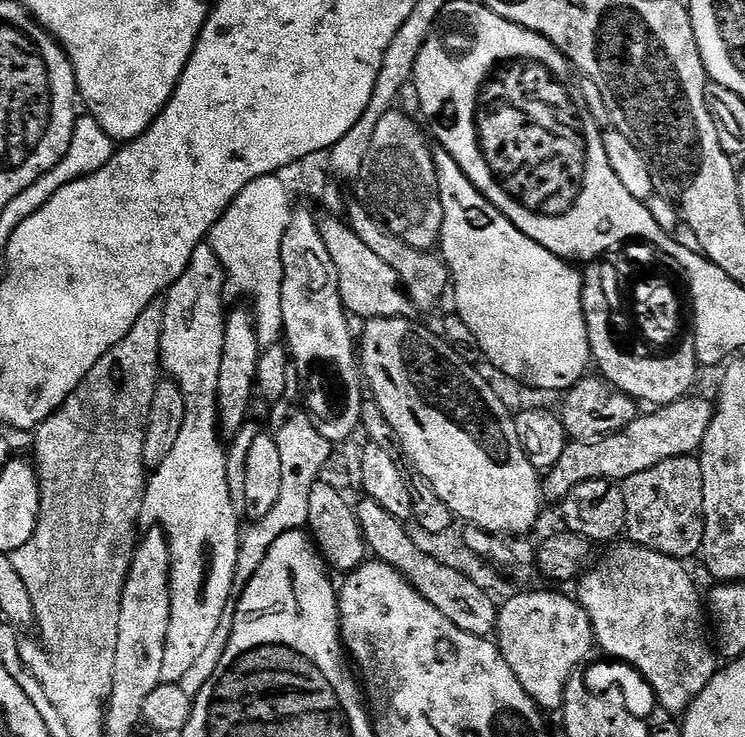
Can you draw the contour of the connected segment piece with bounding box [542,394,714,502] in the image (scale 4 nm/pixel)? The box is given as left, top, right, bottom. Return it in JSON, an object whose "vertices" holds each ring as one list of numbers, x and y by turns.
{"vertices":[[692,394,664,407,657,407,650,411,652,413,649,416,637,415,636,420,630,422,630,426,626,426,623,432,613,432,610,436,601,436,599,440,578,440,568,443,566,450,562,450,562,458,558,458,556,465,543,473,543,499,563,502,566,494,570,494,570,490,574,490,576,484,591,480,623,482,634,474,642,474,642,470,650,470,650,466,658,466,658,462,666,462,666,458,678,458,699,453,702,438,706,436,706,426,712,421,713,407,711,399,703,400,702,397]]}

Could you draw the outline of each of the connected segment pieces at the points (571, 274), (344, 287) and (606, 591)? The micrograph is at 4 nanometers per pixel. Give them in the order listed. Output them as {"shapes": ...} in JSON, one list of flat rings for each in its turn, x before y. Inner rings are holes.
{"shapes":[[[439,146,432,148,432,162,436,171,436,182,438,184,438,194,442,202,442,210,444,217,442,218,442,230,440,231,439,251,442,253,442,259,448,265,450,273,450,288,454,293,456,291,456,308,455,311,466,322,466,326,470,326,470,330,474,330,474,338,478,338,478,346,480,347,483,359,489,360,498,371,504,376,509,376,512,380,517,380,520,384,525,384,528,388,541,388,544,392,557,392,563,394,572,388,580,380,585,379,588,366,592,360,591,350,587,344,587,326,583,318,582,302,582,285,581,273,575,272,573,265,569,261,564,260,560,256,550,254,550,250,546,250,546,246,538,246,538,242,534,242,534,238,526,238,526,234,522,234,522,230,518,230,518,226,514,226,514,222,510,222,510,218,503,216,479,190,472,185,470,178,466,178,466,174,462,174,462,170,458,166,458,162,454,162,454,158,450,156,447,150]],[[321,219,319,225,322,242,326,242,326,250,330,250,330,258,334,258,334,270,338,270,338,290,345,312,353,317,361,316,364,322,413,315,412,302,400,282,399,271,387,259,383,260,354,229,340,221]],[[631,542,617,543,605,552,608,553,601,560,599,557,579,577,574,591,575,599,584,607,592,624,595,643,599,651,600,648,604,651,605,657,633,667,656,692,656,702,661,709,668,714,683,714,694,698,706,690,718,671,718,656,710,647,710,636,706,631,706,608,702,596,700,600,700,592,691,574,684,569,687,567,673,556,658,554]]]}

